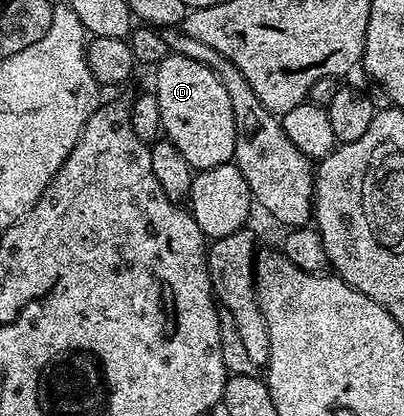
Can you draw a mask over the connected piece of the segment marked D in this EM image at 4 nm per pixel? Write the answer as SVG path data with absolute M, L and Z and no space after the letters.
M169 53L155 67L154 93L162 111L160 125L163 137L186 156L193 171L218 168L218 164L233 161L235 156L235 120L230 99L222 81L206 64L186 56Z

